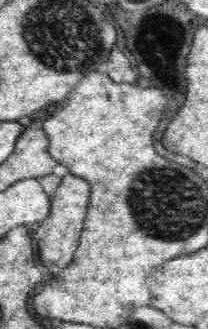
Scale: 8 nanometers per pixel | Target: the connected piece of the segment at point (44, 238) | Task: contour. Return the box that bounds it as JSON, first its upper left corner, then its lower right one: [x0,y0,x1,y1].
[33,173,90,274]

